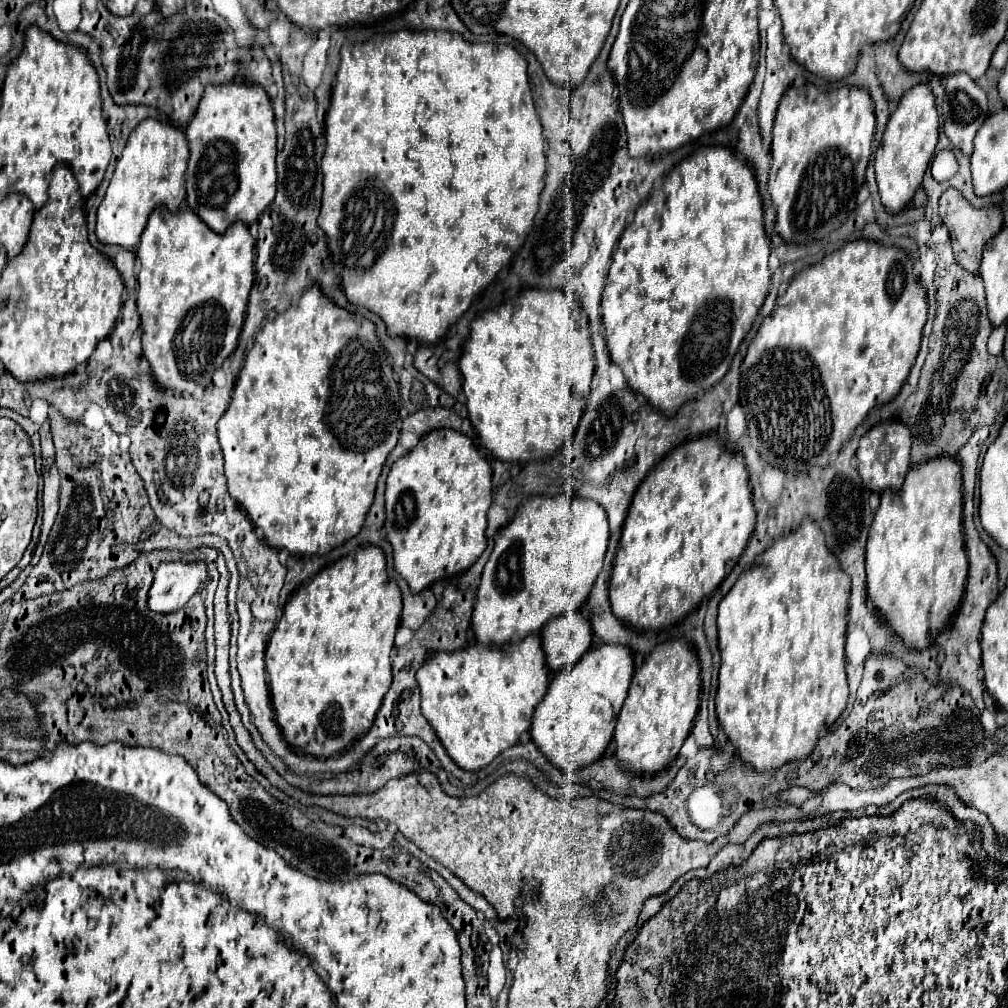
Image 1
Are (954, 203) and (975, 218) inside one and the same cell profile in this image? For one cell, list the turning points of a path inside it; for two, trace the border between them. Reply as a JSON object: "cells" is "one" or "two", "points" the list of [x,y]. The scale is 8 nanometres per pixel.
{"cells":"one","points":[[964,212]]}

